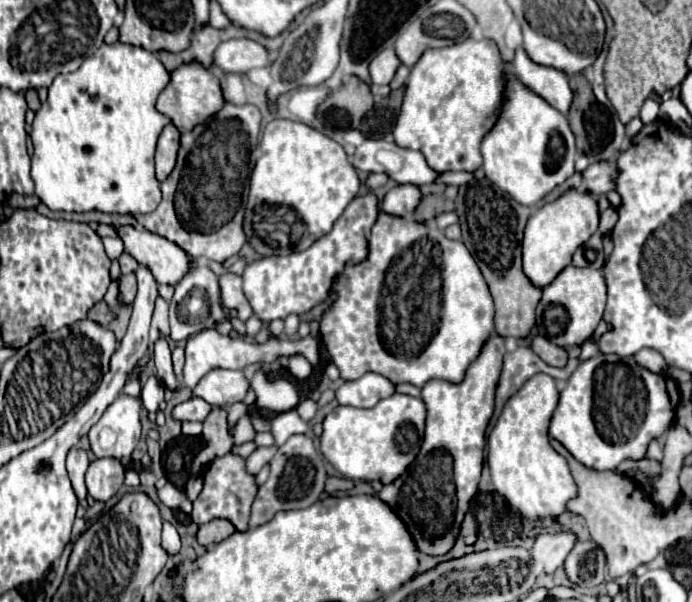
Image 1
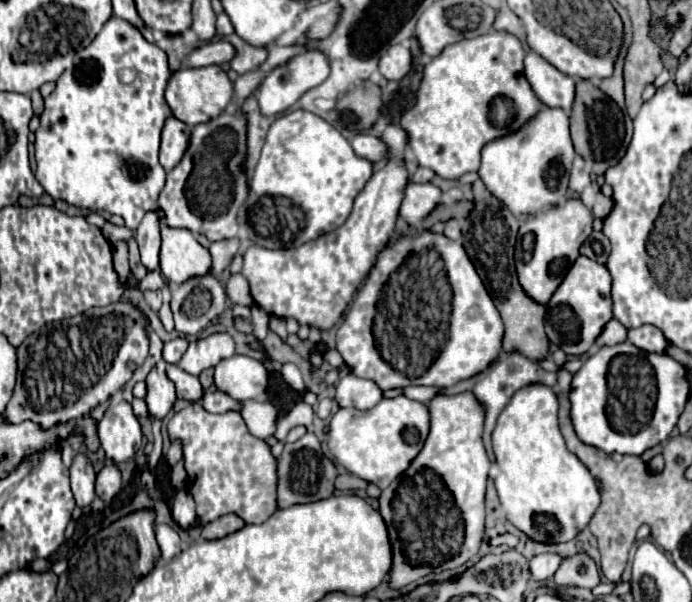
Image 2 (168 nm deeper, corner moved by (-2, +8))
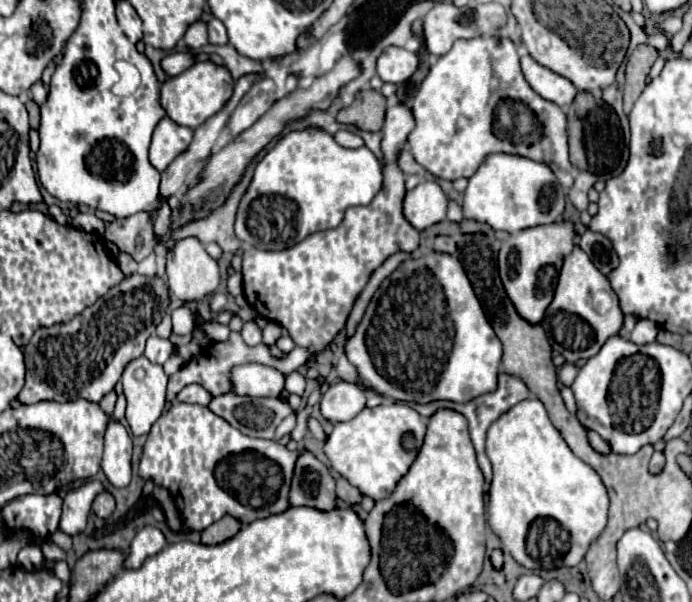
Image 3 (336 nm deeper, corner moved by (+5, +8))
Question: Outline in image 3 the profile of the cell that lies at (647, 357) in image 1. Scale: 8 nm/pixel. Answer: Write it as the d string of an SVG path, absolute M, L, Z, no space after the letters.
M638 320L636 328L630 332L630 340L634 344L650 344L656 340L656 334L658 334L658 326L654 322Z

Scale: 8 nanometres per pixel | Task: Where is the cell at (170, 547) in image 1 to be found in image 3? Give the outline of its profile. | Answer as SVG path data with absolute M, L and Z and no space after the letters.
M154 526L142 528L134 536L134 540L132 540L130 548L128 548L128 554L126 554L126 560L124 560L124 568L140 568L142 562L148 556L158 554L164 546L166 546L166 538L158 528L154 528Z

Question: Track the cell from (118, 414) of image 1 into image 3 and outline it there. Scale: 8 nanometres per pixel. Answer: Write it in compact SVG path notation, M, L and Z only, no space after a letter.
M112 420L106 430L104 438L104 458L102 458L102 472L106 474L112 486L128 486L130 484L130 460L132 460L132 438L128 430Z

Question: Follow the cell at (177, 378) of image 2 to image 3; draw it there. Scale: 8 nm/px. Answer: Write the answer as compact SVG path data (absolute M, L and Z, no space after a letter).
M192 384L192 386L186 386L186 388L176 396L176 400L178 400L178 402L188 402L188 404L208 406L210 400L212 400L212 394L208 394L208 390L204 390L202 386Z

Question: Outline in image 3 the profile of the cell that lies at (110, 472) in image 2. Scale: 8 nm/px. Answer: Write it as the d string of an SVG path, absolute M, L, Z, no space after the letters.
M102 492L100 496L96 496L92 510L98 518L110 518L114 512L114 498L110 496L110 492Z

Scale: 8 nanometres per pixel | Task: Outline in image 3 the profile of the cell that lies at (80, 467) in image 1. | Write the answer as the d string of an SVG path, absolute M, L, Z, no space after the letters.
M90 480L84 486L80 486L78 490L70 490L64 496L62 518L60 518L58 530L68 534L68 536L82 534L86 528L86 518L88 518L90 508L92 508L92 500L100 492L104 492L104 486L98 480Z

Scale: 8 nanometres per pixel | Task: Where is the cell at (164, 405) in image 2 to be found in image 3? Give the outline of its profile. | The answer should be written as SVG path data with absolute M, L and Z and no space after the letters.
M140 356L136 360L132 360L126 368L124 374L120 378L122 386L124 386L124 396L126 396L126 420L130 424L130 430L134 436L142 436L148 434L152 424L160 418L162 410L164 410L164 402L166 402L166 382L168 376L164 374L162 366L156 366L152 362L148 362L148 358Z

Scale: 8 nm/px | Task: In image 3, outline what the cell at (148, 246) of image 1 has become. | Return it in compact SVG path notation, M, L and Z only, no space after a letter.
M186 238L168 252L166 276L170 294L182 302L202 302L220 284L216 260L208 256L204 244L196 238Z

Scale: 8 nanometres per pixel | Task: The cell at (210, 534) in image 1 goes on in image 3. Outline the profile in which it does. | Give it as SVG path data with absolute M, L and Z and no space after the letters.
M224 516L222 520L214 522L212 526L208 526L204 532L202 532L202 544L222 544L226 542L228 538L232 538L238 530L240 530L240 522L232 516Z

